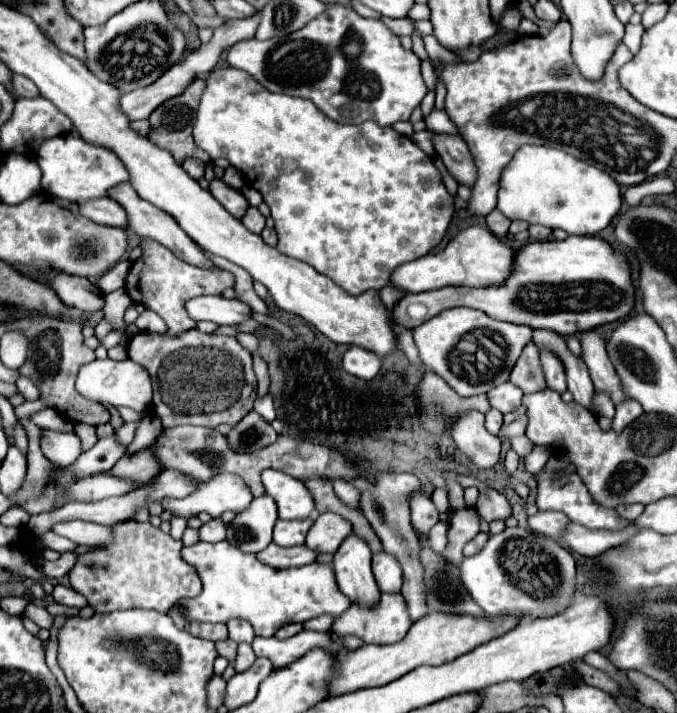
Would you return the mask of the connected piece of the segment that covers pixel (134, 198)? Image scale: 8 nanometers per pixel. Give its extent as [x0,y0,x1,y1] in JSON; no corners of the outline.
[108,183,216,267]

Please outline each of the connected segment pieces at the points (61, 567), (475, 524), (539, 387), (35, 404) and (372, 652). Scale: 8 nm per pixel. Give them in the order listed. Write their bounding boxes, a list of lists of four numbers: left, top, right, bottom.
[[36,551,78,579],[444,509,480,565],[510,343,546,393],[14,399,45,419],[328,613,518,695]]

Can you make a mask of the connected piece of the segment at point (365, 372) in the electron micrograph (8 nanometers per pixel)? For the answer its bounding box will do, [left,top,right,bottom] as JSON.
[344,347,382,379]

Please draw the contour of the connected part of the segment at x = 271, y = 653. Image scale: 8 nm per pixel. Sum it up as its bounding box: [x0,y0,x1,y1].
[252,629,342,667]

